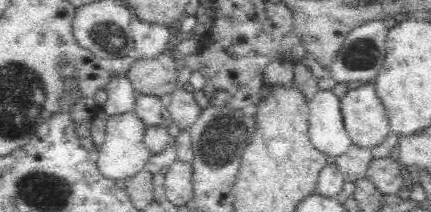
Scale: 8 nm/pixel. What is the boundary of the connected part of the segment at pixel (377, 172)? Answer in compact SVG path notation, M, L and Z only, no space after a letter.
M372 158L367 177L384 194L396 194L403 188L402 165L394 158Z

